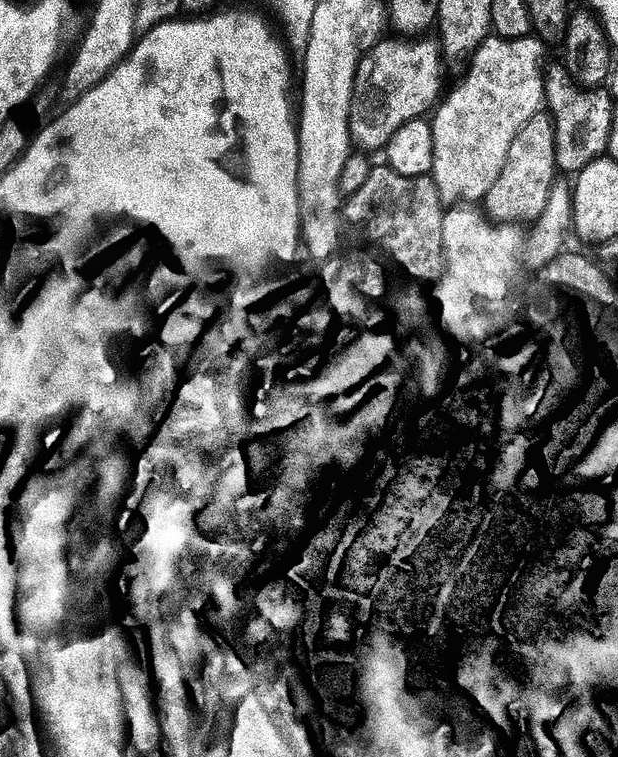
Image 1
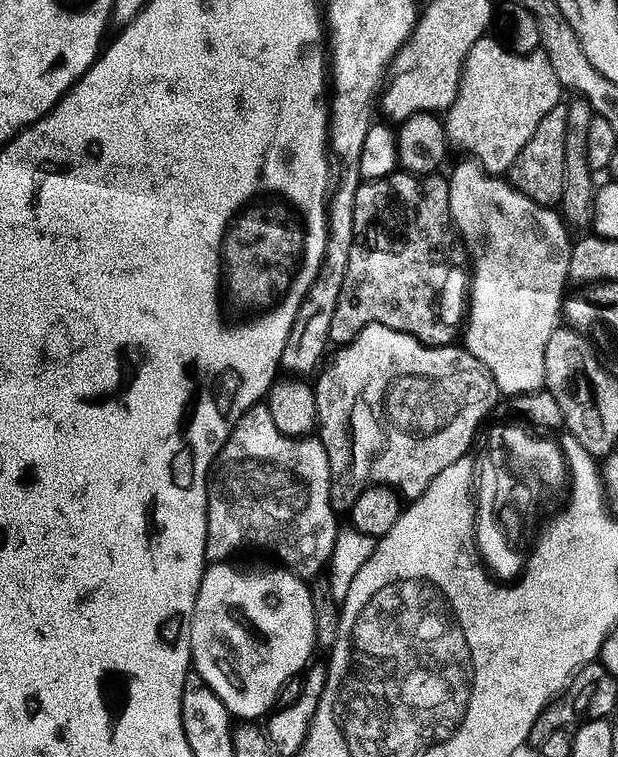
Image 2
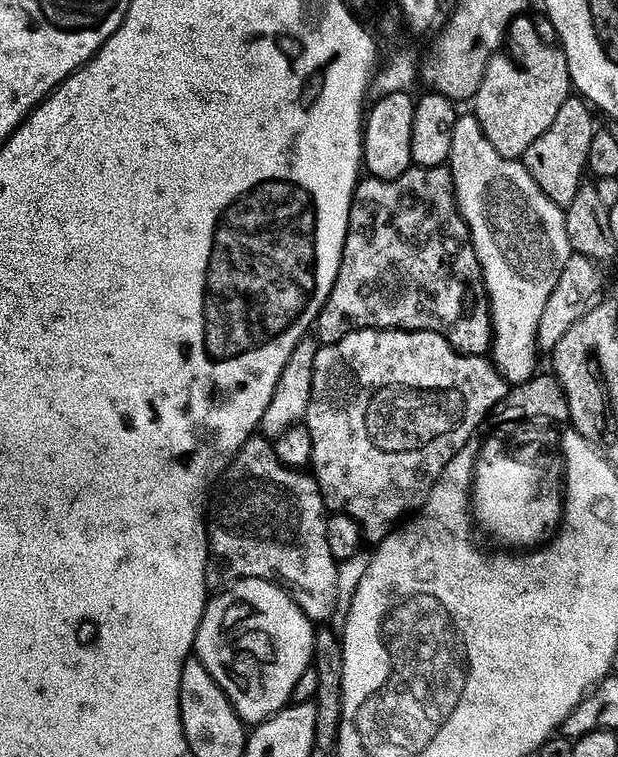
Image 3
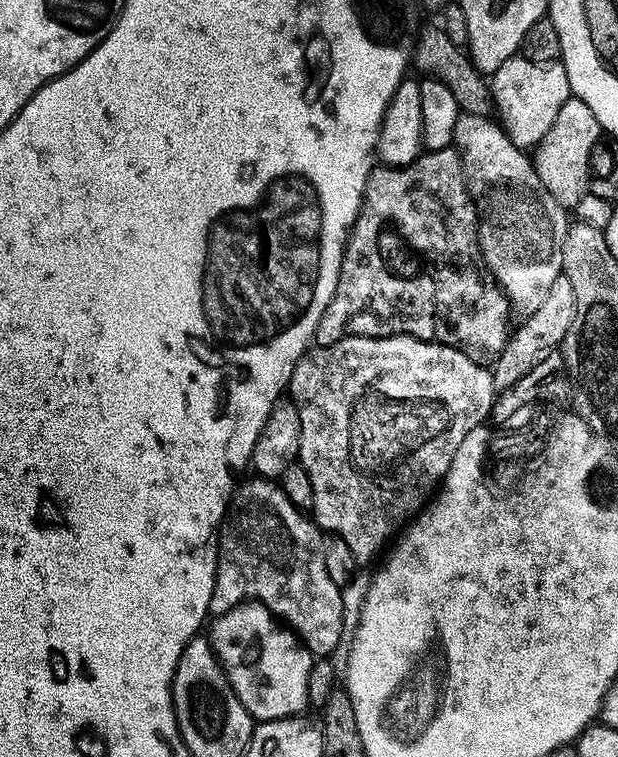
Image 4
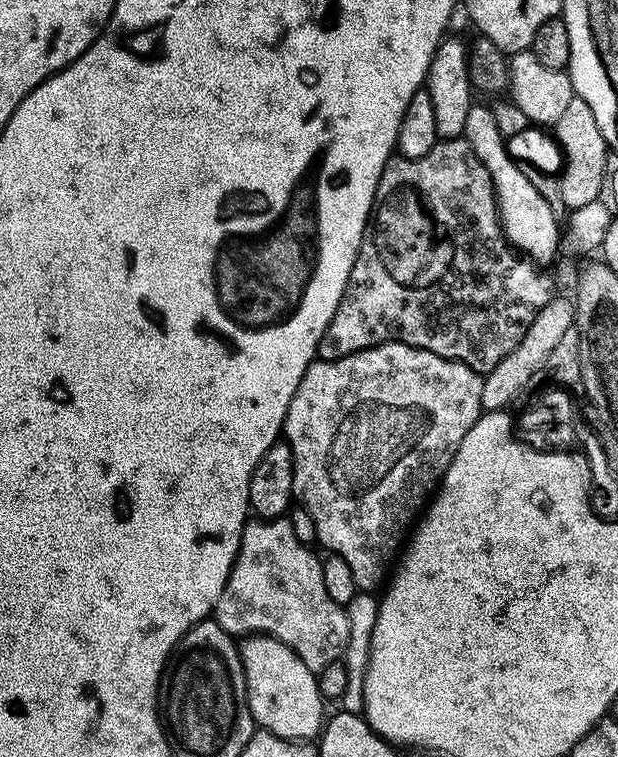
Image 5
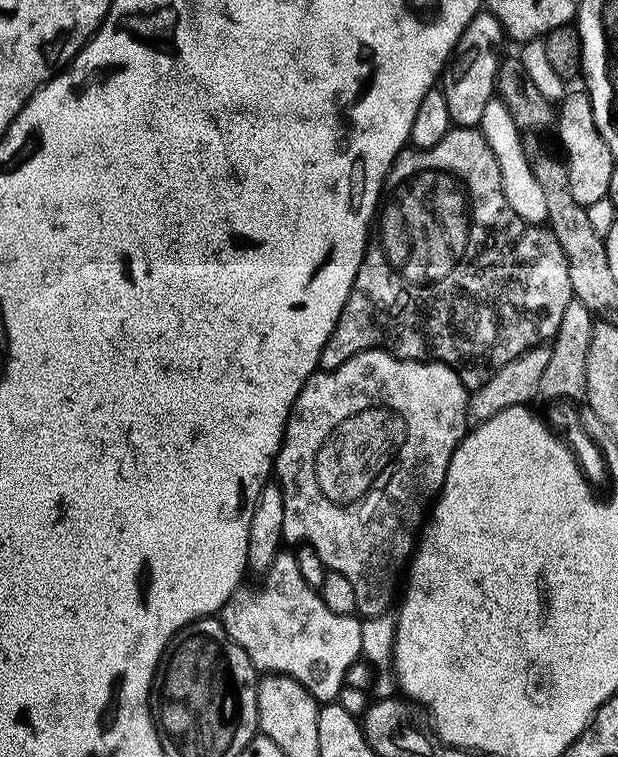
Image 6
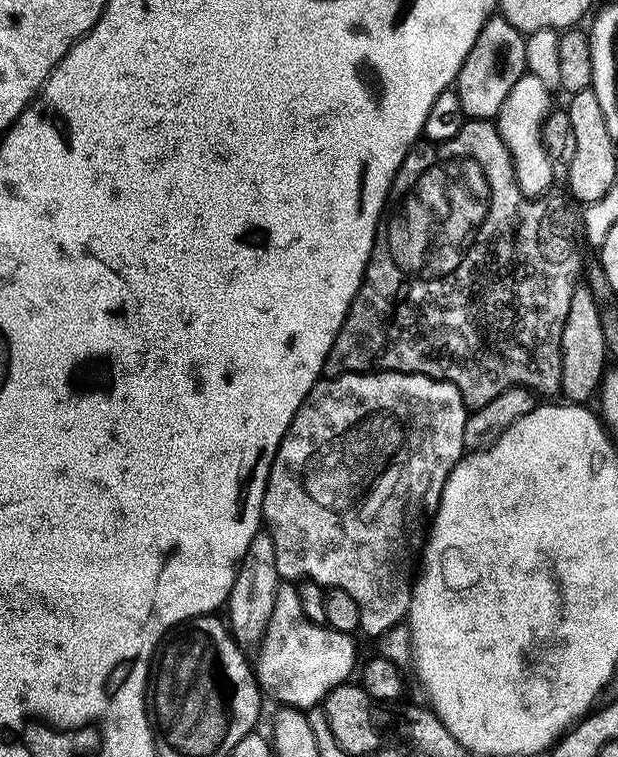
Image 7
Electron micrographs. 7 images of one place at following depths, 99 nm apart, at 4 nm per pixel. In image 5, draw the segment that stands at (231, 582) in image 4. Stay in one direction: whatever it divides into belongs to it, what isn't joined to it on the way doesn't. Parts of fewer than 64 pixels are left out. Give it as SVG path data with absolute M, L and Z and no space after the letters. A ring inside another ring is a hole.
M249 519L244 528L244 537L240 553L236 559L234 570L226 582L226 590L222 590L222 598L218 598L214 619L233 638L248 638L253 634L273 636L281 640L310 671L321 674L332 663L339 661L347 650L348 640L351 637L351 624L345 605L334 602L326 590L326 578L321 557L298 542L298 534L294 534L291 519L261 520Z

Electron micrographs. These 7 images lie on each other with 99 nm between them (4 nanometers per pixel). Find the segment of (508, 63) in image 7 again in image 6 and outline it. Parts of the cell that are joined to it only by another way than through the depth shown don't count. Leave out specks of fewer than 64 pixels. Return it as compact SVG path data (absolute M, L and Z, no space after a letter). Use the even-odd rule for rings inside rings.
M481 10L470 26L466 26L456 47L456 55L442 80L446 106L455 127L479 129L486 106L497 99L496 83L500 80L500 55L504 52L504 44L504 27L492 12Z

